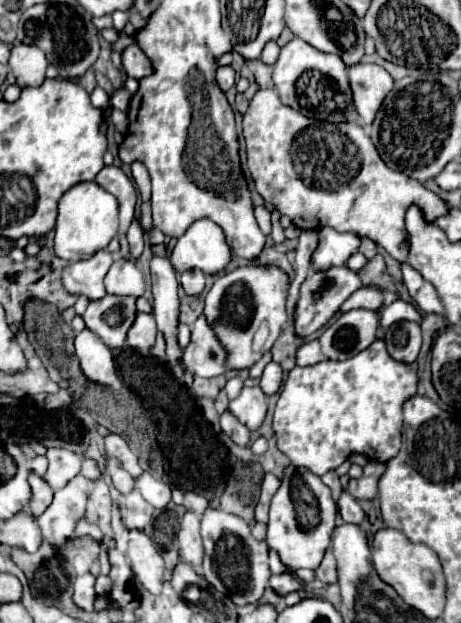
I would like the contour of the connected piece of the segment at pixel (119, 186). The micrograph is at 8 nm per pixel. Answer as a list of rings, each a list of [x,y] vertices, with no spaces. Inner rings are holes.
[[[104,166],[98,176],[96,182],[110,194],[116,196],[118,200],[118,210],[120,210],[120,230],[118,230],[118,242],[120,242],[120,256],[126,260],[132,260],[134,264],[138,264],[136,258],[130,256],[130,248],[128,248],[128,240],[126,240],[126,228],[132,224],[134,220],[134,210],[136,210],[136,202],[138,202],[138,192],[132,184],[132,180],[116,166]]]

